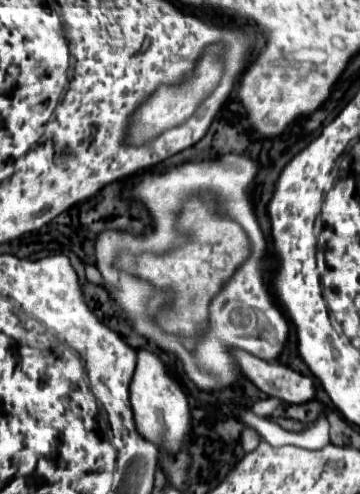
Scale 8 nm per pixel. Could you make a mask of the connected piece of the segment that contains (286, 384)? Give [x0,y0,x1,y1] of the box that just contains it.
[232,349,314,403]

